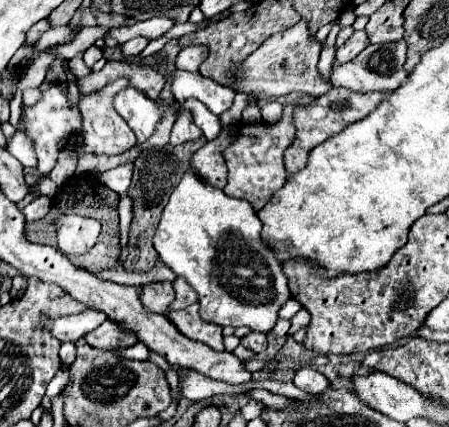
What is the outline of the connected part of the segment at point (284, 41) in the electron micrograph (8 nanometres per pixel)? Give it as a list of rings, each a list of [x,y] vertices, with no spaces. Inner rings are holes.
[[[299,20],[291,30],[273,34],[267,38],[241,66],[237,74],[237,86],[235,90],[241,92],[255,92],[263,98],[263,94],[281,96],[281,94],[291,94],[291,92],[303,92],[311,96],[321,96],[331,88],[331,84],[323,82],[319,72],[317,72],[317,58],[319,50],[323,50],[323,42],[317,40],[317,34],[311,34],[309,20]]]

